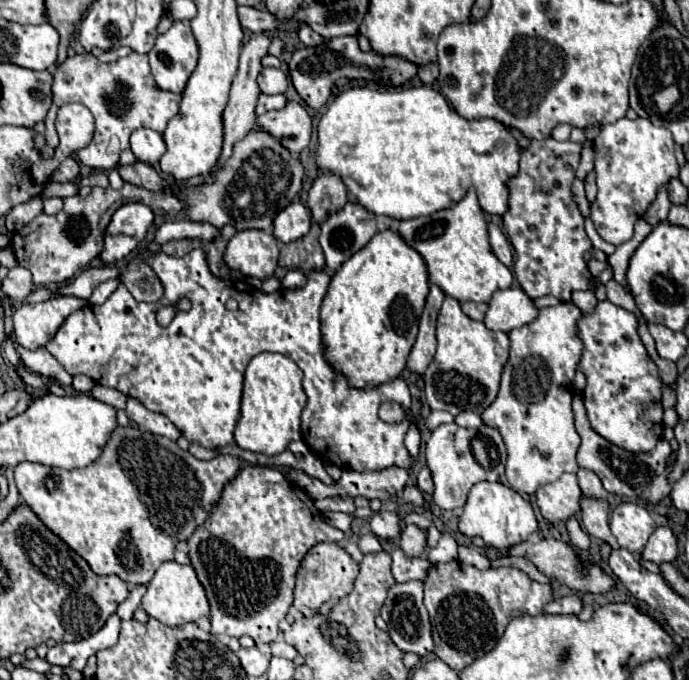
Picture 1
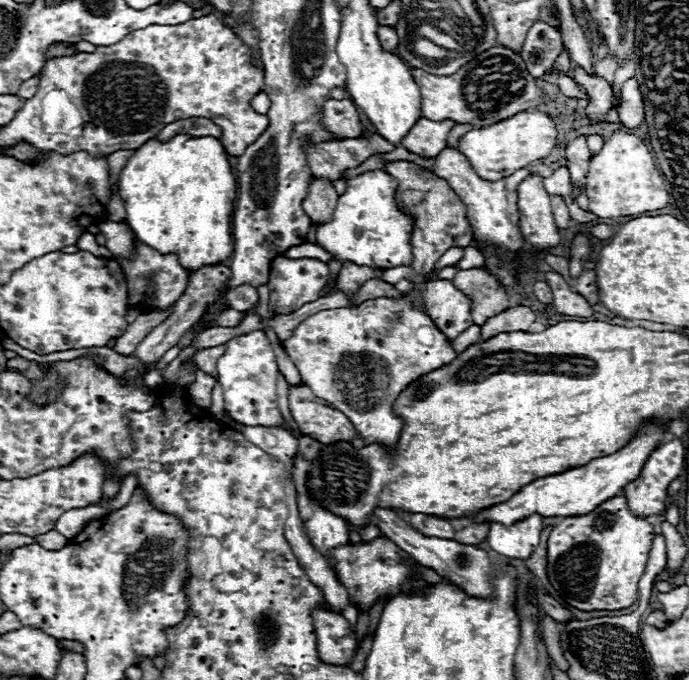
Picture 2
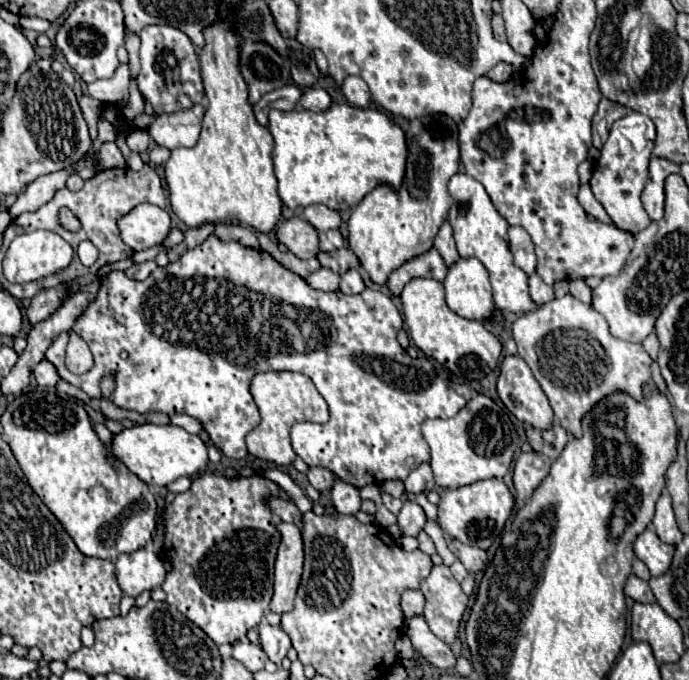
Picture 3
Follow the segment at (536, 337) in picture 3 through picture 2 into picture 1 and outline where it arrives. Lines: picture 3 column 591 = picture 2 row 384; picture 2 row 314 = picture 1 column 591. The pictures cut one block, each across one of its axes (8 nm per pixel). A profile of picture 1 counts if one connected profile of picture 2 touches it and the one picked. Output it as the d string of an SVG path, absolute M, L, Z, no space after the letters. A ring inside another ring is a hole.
M600 300L590 314L582 314L576 322L576 338L584 346L578 368L586 376L582 398L592 430L628 452L652 452L664 436L662 382L638 336L636 314L610 300Z

